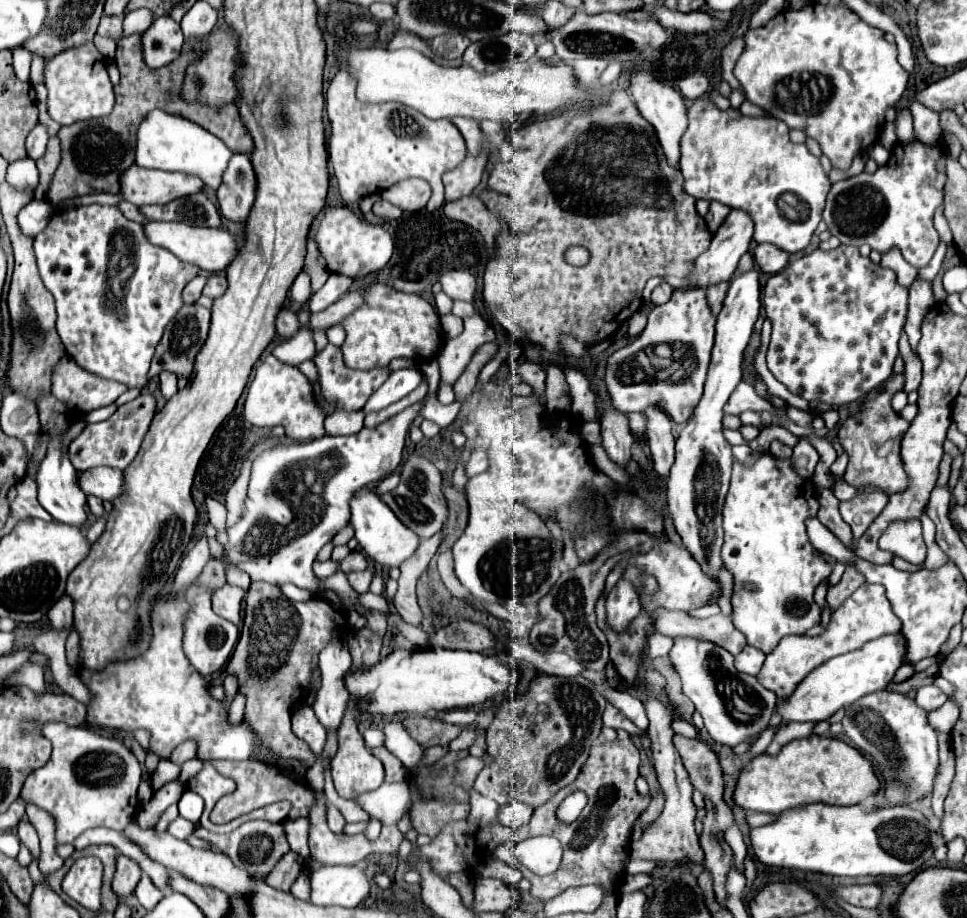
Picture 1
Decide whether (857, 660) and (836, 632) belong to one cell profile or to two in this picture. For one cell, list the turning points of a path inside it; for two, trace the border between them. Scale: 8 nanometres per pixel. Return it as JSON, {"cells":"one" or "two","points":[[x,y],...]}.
{"cells":"two","points":[[814,669],[835,656],[858,650],[861,646],[865,645],[865,642],[888,635]]}

